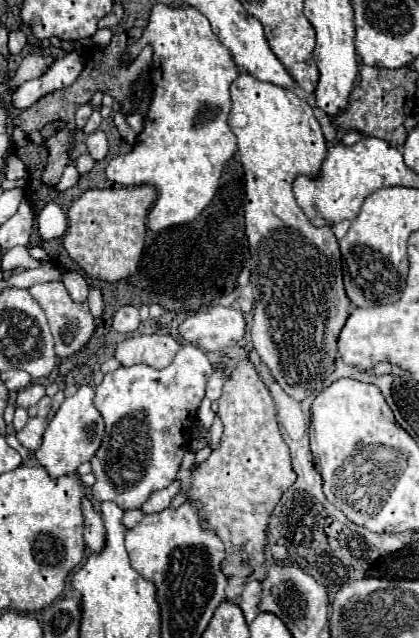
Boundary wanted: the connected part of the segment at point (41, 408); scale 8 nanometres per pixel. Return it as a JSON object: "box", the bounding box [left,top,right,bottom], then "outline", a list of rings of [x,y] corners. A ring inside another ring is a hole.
{"box":[28,396,52,418],"outline":[[[44,396],[36,406],[28,408],[28,414],[30,416],[38,416],[38,418],[46,418],[48,412],[50,412],[50,404],[52,404],[52,400],[48,396]]]}

